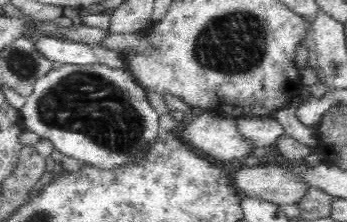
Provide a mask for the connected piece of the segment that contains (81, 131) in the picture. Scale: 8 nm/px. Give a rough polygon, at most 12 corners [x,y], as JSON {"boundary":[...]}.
{"boundary":[[56,65],[21,124],[103,170],[137,163],[159,114],[125,68]]}

